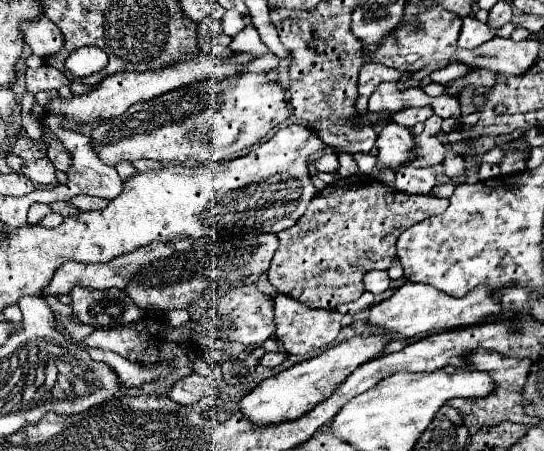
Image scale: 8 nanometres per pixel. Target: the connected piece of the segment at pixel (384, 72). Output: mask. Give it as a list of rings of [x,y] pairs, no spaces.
[[[364,63],[364,67],[360,69],[360,77],[358,77],[356,109],[360,113],[364,113],[368,107],[368,99],[376,91],[376,87],[386,81],[398,81],[402,75],[404,75],[402,71],[396,71],[392,67],[384,67],[380,63]]]

